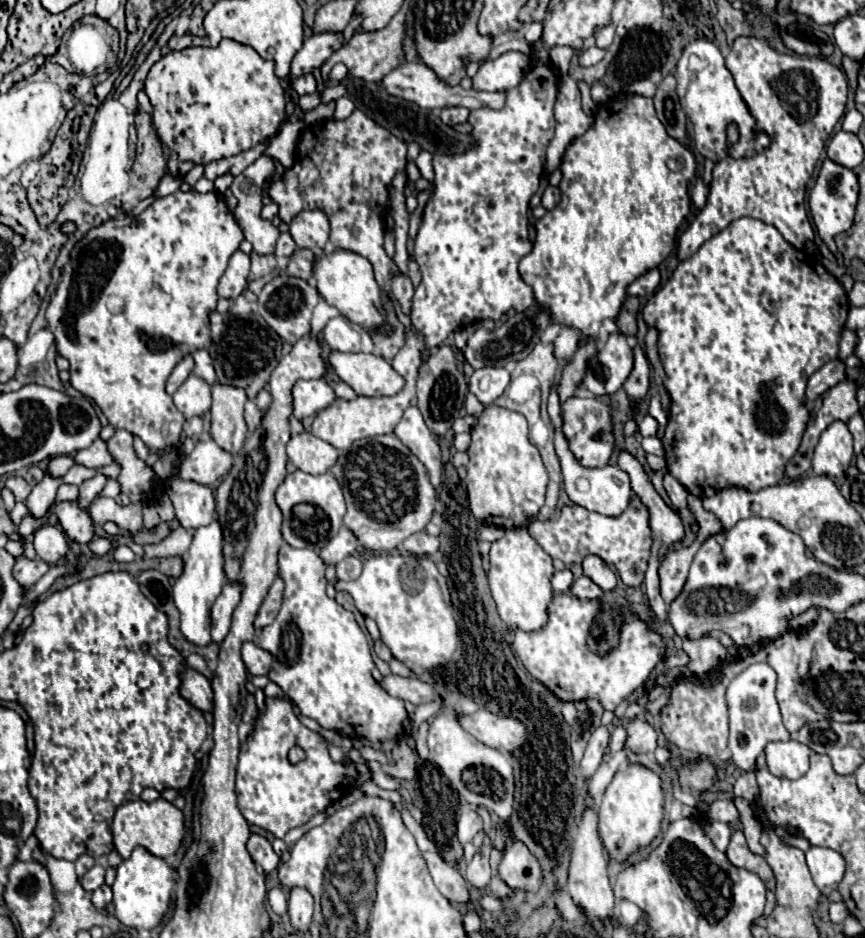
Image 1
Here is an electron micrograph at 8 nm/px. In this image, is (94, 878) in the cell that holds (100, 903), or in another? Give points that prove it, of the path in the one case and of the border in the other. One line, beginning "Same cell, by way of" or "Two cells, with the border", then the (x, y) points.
Two cells, with the border (92, 893), (94, 892), (94, 890), (97, 890), (98, 888), (100, 888), (100, 886), (103, 886), (105, 884)

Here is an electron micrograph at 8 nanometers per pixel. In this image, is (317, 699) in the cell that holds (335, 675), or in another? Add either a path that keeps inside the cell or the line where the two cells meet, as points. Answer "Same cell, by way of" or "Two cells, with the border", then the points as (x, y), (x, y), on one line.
Same cell, by way of (335, 697)

